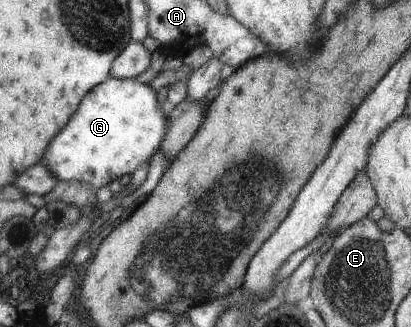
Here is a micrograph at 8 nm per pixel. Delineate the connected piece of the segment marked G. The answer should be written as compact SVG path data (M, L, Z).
M107 77L84 94L76 111L70 115L68 123L54 135L54 139L50 139L40 163L50 171L50 175L54 175L54 179L58 179L58 182L78 181L96 190L123 175L132 174L158 151L162 135L166 133L168 115L158 102L156 92L135 78Z

